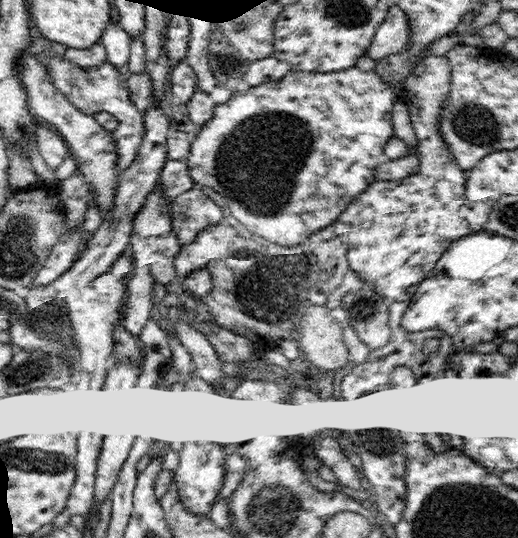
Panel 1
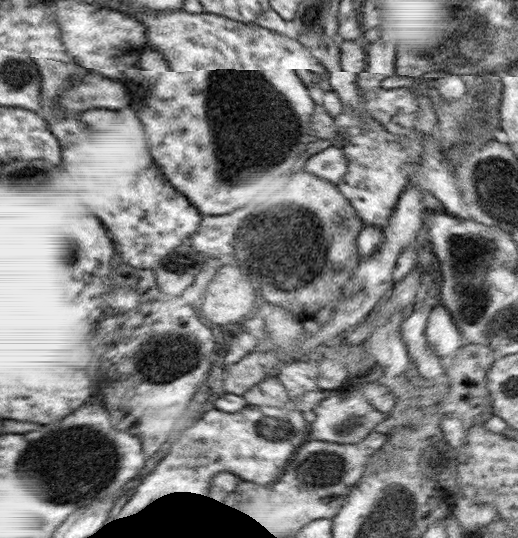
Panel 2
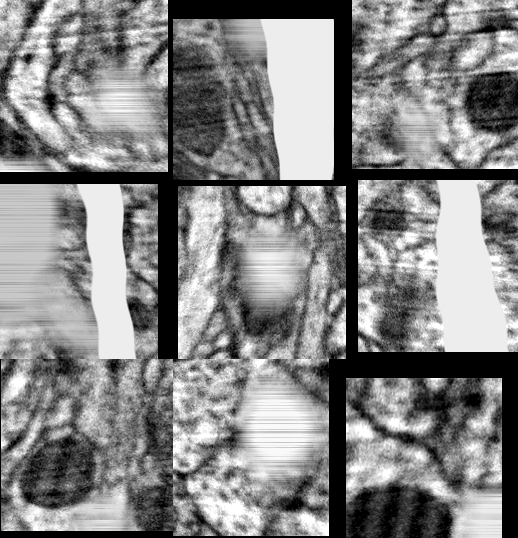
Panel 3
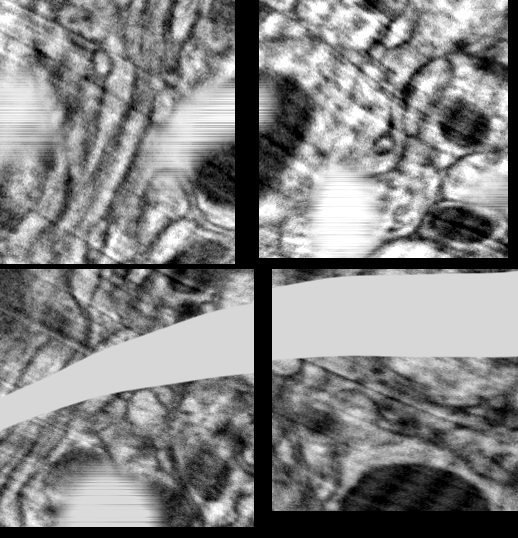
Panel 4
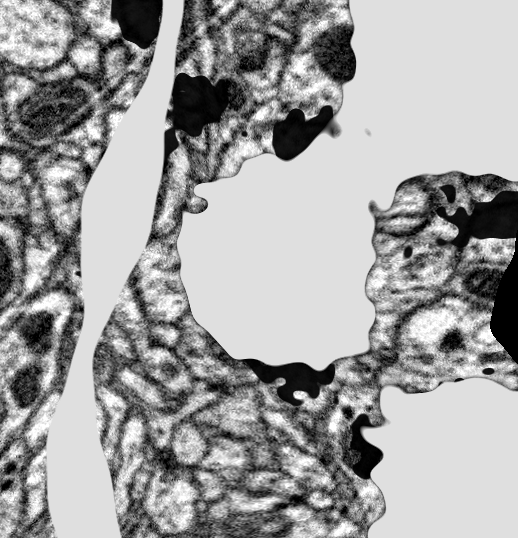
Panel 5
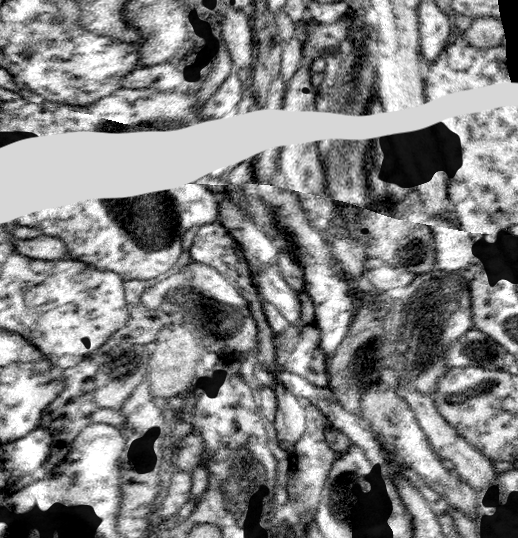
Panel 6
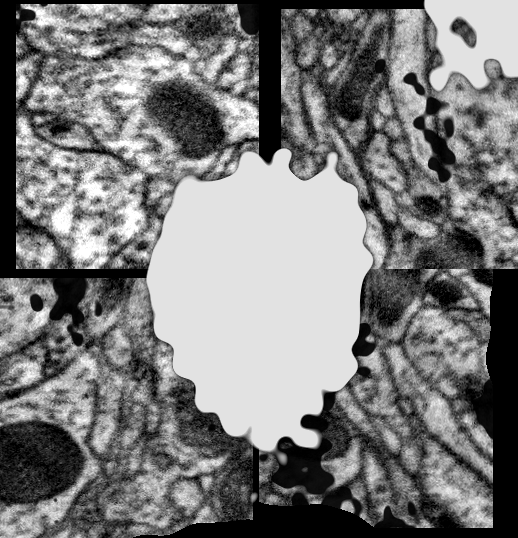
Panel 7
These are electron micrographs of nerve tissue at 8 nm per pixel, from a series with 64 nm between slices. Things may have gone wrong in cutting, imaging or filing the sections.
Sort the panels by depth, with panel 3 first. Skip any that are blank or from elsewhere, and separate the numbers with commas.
3, 7, 6, 4, 1, 5, 2

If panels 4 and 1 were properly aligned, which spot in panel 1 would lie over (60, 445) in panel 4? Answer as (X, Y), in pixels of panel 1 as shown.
(131, 521)

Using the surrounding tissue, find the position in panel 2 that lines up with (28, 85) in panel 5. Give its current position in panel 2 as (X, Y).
(477, 8)

